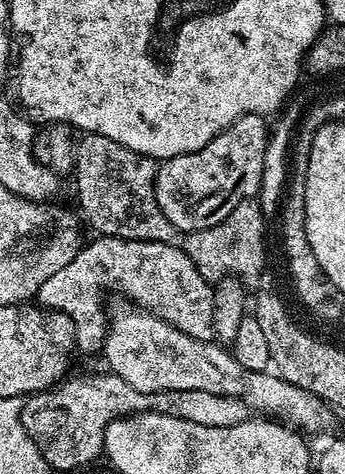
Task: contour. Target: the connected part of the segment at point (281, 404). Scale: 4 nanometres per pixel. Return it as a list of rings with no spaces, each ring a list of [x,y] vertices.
[[[118,301],[109,306],[109,325],[101,354],[111,365],[108,366],[110,373],[121,376],[125,384],[133,384],[133,388],[141,392],[170,392],[185,388],[197,388],[197,392],[217,392],[240,398],[252,411],[260,410],[263,413],[260,415],[286,420],[300,431],[322,428],[329,410],[316,394],[285,384],[285,380],[274,372],[241,368],[230,349],[214,341],[199,342],[134,302]]]

